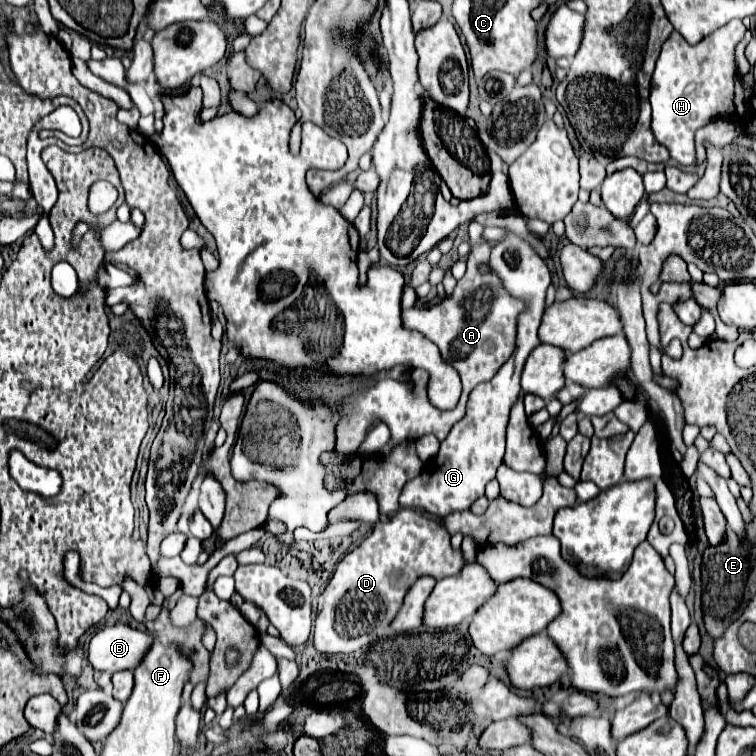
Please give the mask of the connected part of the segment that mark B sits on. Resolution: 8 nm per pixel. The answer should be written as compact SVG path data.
M117 623L97 631L89 643L87 659L97 671L117 673L123 669L135 669L137 663L145 657L145 651L153 645L153 635Z

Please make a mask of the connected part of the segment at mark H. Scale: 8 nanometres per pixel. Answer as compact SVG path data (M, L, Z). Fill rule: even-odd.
M733 19L725 27L713 31L709 37L699 41L697 45L689 45L677 31L673 31L669 39L663 43L663 49L651 79L651 97L649 97L653 107L651 129L657 141L669 149L671 159L679 161L681 165L695 163L695 131L709 125L713 119L721 117L739 125L749 125L753 121L749 101L755 95L755 87L745 85L743 75L739 73L739 67L735 61L735 47L745 37L745 31L747 31L745 25L739 19Z

